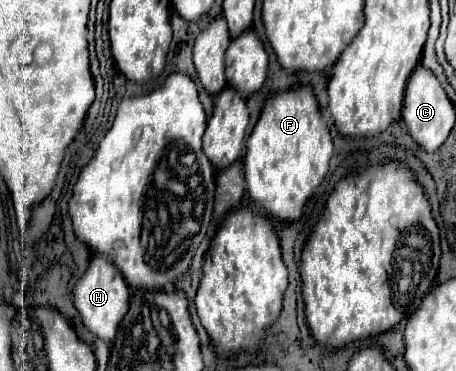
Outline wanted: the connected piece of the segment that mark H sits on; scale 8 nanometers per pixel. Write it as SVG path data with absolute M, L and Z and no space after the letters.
M95 255L87 265L85 275L77 281L73 289L73 301L77 311L81 313L85 327L99 339L113 341L119 329L119 323L129 309L129 285L123 281L123 275L119 273L119 269L115 269L115 265L107 261L107 257Z

